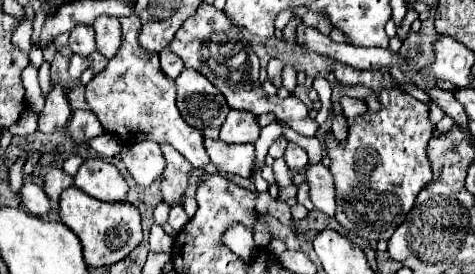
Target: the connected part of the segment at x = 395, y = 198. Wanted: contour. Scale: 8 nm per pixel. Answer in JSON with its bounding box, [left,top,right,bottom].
[326,89,434,241]

